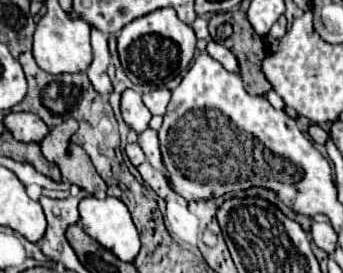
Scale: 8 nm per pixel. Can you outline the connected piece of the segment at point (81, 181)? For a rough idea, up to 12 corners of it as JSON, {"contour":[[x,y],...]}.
{"contour":[[68,118],[40,142],[64,180],[94,196],[106,182],[84,148],[70,140],[78,122]]}

